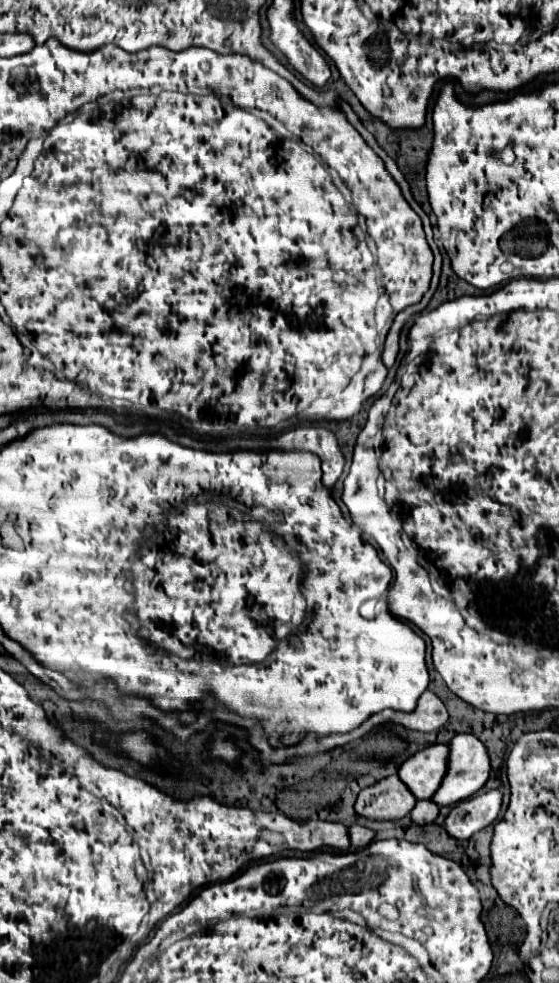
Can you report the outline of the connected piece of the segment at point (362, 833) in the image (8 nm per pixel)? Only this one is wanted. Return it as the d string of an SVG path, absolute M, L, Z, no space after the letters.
M351 825L349 827L349 837L351 837L353 849L363 849L373 841L375 831L371 831L371 829L363 827L363 825Z

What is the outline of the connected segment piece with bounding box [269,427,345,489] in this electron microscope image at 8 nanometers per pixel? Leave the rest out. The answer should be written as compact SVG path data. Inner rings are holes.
M323 427L291 429L277 439L271 439L269 447L273 447L273 449L301 449L301 451L311 451L311 453L319 455L319 459L323 463L323 481L325 481L327 489L331 489L343 473L345 459L339 451L337 439L331 431L327 431Z

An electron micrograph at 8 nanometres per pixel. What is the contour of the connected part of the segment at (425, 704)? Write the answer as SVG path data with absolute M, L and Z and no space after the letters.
M425 691L423 699L417 701L415 711L409 711L409 713L407 711L391 711L391 709L379 711L373 717L369 717L363 725L359 725L353 733L357 737L361 737L381 723L399 723L407 729L417 729L417 731L429 733L429 731L443 727L447 719L449 719L449 713L447 713L445 703L433 691Z

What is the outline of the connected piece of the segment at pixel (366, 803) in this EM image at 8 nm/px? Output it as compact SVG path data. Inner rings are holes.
M389 775L359 793L355 811L369 819L401 819L411 813L415 801L399 775Z

